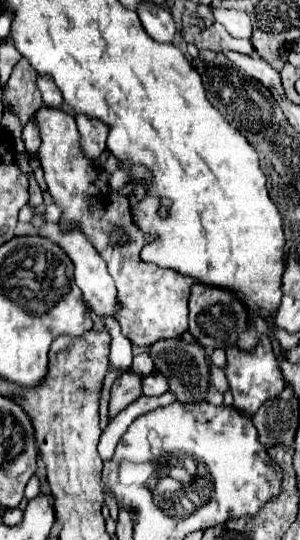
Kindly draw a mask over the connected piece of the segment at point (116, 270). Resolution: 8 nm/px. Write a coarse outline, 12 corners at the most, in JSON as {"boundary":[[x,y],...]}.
{"boundary":[[42,105],[40,165],[62,223],[104,257],[136,347],[188,331],[194,279],[140,259],[74,115]]}

